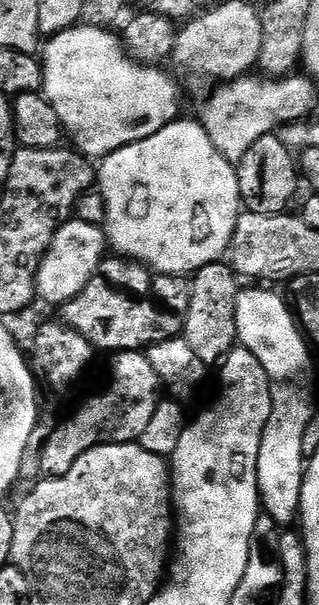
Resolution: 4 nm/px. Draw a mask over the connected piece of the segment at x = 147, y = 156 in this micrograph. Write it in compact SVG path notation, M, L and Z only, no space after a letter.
M177 118L172 123L167 124L158 134L150 134L150 138L142 138L142 142L134 142L130 146L122 146L114 150L110 155L103 157L98 164L98 191L104 199L104 219L106 221L106 240L113 253L124 258L131 258L145 266L153 273L162 276L182 276L195 274L199 268L207 264L217 263L220 256L229 251L232 246L232 235L236 229L238 218L242 215L242 205L240 203L240 191L238 190L238 178L236 177L236 164L226 159L210 142L210 134L206 134L203 123L199 119L184 120Z

